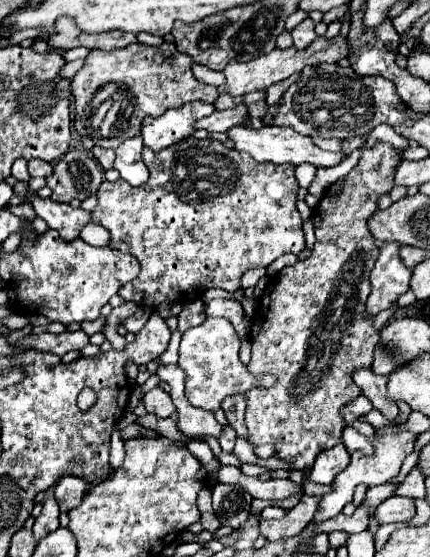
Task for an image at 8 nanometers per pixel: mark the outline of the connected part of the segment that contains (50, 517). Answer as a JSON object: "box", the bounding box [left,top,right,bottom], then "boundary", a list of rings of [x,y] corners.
{"box":[32,491,58,541],"boundary":[[[48,491],[48,497],[44,499],[44,509],[40,513],[40,517],[36,517],[36,523],[32,527],[32,533],[34,533],[34,539],[38,541],[40,537],[46,537],[48,533],[52,533],[54,529],[58,529],[58,503],[56,499],[52,497],[52,491]]]}

